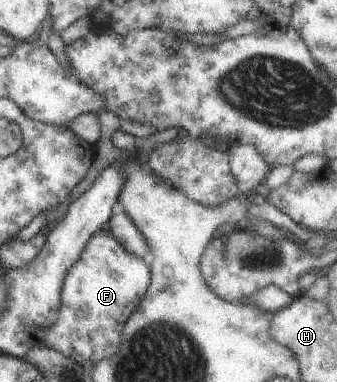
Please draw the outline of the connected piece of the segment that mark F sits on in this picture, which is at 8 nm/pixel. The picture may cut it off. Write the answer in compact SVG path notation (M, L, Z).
M106 225L90 236L70 268L62 282L56 320L45 330L41 343L83 366L88 361L96 363L116 353L123 325L149 286L150 270L142 259L127 252L109 234Z

